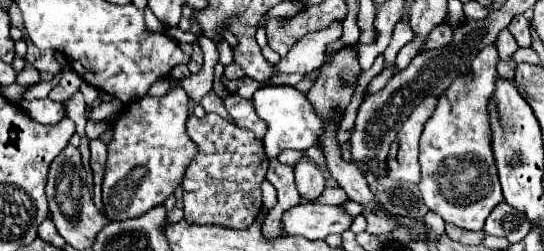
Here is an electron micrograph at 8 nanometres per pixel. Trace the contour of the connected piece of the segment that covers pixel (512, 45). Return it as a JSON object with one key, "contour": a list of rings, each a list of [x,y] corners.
{"contour":[[[507,28],[501,30],[499,36],[497,36],[497,52],[499,52],[501,60],[507,60],[507,58],[517,50],[517,48],[519,48],[519,46],[517,46],[515,38],[511,36],[511,32],[509,32]]]}

